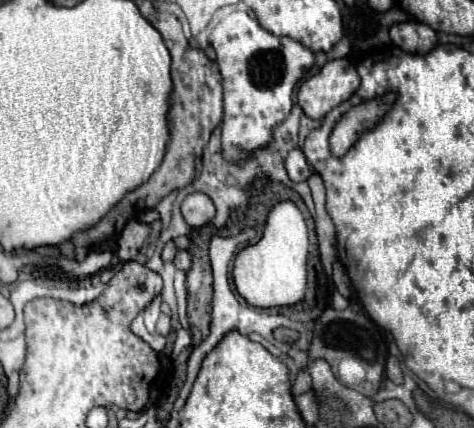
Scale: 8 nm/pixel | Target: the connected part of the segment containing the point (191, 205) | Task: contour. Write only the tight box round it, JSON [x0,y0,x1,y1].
[182,193,216,227]

